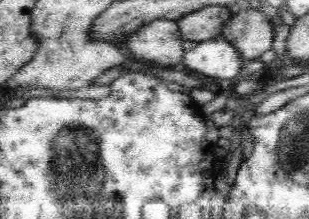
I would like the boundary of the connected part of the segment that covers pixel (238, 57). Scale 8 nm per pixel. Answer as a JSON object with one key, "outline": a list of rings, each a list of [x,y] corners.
{"outline":[[[209,38],[184,53],[182,63],[192,75],[231,80],[240,75],[245,58],[225,38]]]}

